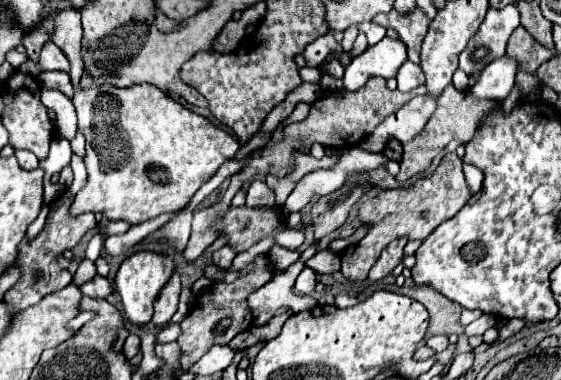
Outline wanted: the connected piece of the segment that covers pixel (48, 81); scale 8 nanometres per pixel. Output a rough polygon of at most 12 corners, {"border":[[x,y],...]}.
{"border":[[62,72],[40,76],[42,90],[60,90],[72,98],[70,76]]}

